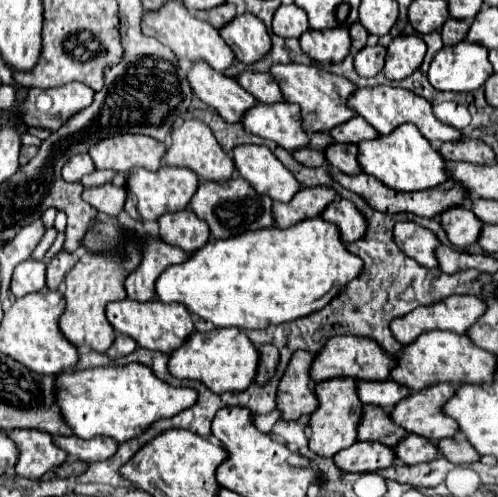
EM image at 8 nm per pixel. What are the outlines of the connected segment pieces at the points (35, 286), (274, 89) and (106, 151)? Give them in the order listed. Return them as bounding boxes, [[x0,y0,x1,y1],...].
[[12,260,46,298],[236,70,284,102],[88,134,164,172]]

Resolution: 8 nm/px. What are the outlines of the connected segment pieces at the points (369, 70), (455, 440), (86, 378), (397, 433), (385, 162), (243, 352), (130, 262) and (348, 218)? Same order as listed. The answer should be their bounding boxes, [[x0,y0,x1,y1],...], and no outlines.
[[354,44,386,78],[436,434,480,464],[54,362,196,442],[358,406,406,446],[358,124,448,190],[168,328,258,394],[60,248,140,352],[320,198,366,244]]

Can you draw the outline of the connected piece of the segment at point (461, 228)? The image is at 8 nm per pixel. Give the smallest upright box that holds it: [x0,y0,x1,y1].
[440,208,482,248]

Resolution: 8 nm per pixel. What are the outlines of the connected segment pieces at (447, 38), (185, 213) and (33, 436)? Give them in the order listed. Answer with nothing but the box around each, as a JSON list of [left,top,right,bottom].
[[442,18,470,46],[158,208,210,254],[6,430,66,478]]

